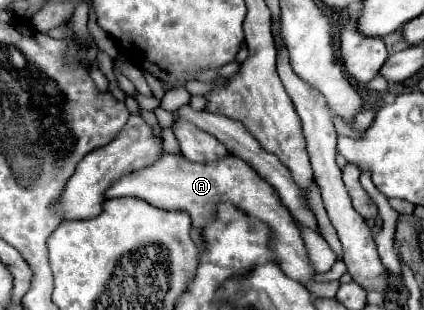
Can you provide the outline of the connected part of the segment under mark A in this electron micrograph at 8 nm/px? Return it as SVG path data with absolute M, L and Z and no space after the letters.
M162 155L154 165L144 167L140 171L132 171L118 179L110 189L104 193L106 199L114 197L138 197L148 201L154 207L172 209L172 211L184 211L190 215L194 227L202 227L206 219L210 219L216 213L218 203L232 203L246 211L248 215L268 223L272 227L272 249L276 253L280 269L294 281L306 285L314 281L314 267L308 259L308 249L302 241L300 229L288 209L280 203L278 191L254 169L242 161L236 155L226 155L222 159L210 161L210 163L196 163L186 159L184 155Z

